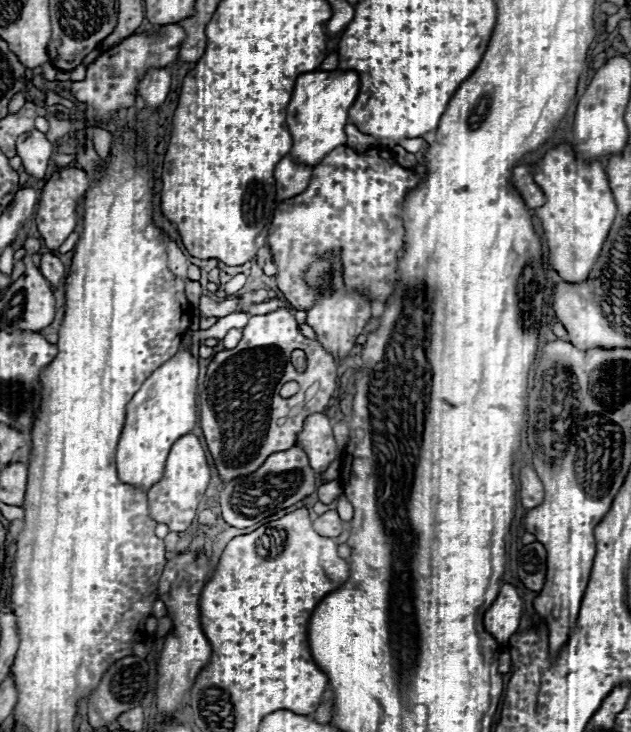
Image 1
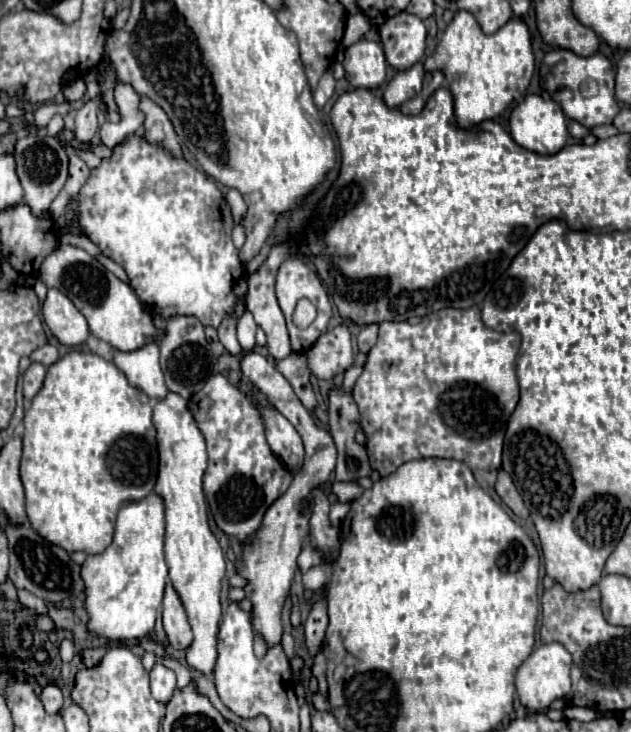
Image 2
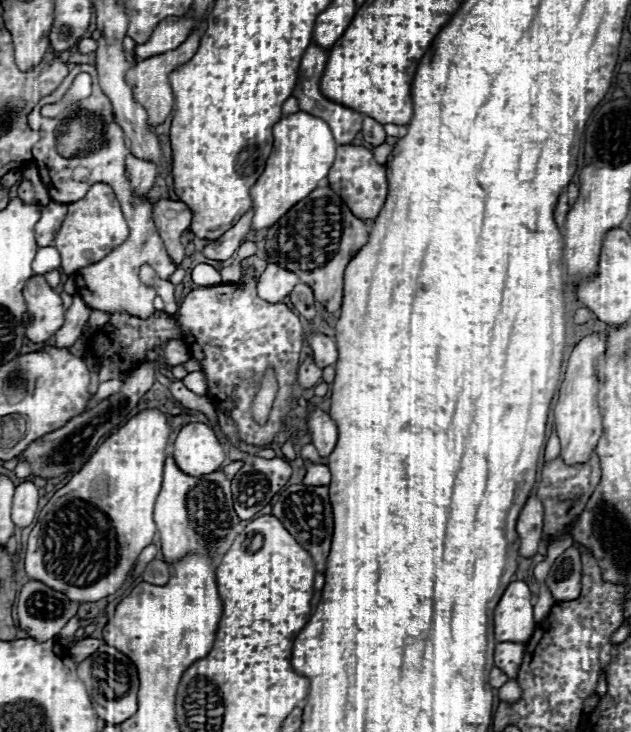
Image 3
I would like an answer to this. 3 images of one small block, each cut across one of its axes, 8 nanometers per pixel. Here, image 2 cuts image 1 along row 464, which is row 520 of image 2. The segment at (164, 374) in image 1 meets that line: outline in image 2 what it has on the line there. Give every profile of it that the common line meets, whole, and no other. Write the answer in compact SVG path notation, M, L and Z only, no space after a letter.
M150 494L144 500L130 502L120 508L116 534L104 556L88 556L82 564L88 632L108 640L132 640L152 632L156 614L162 606L166 578L164 502L160 496Z

